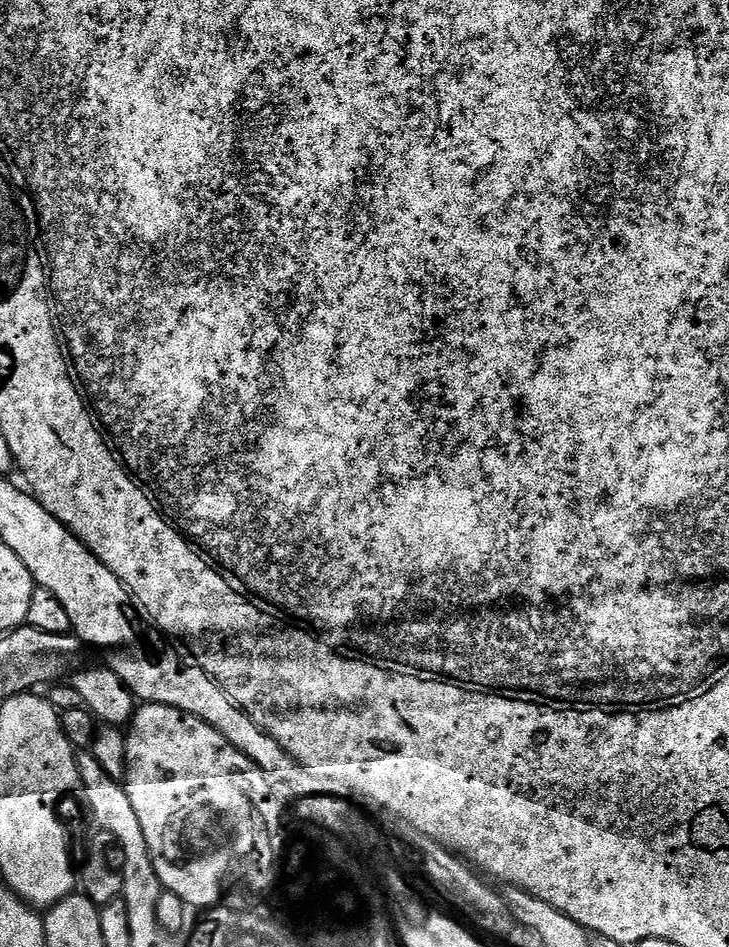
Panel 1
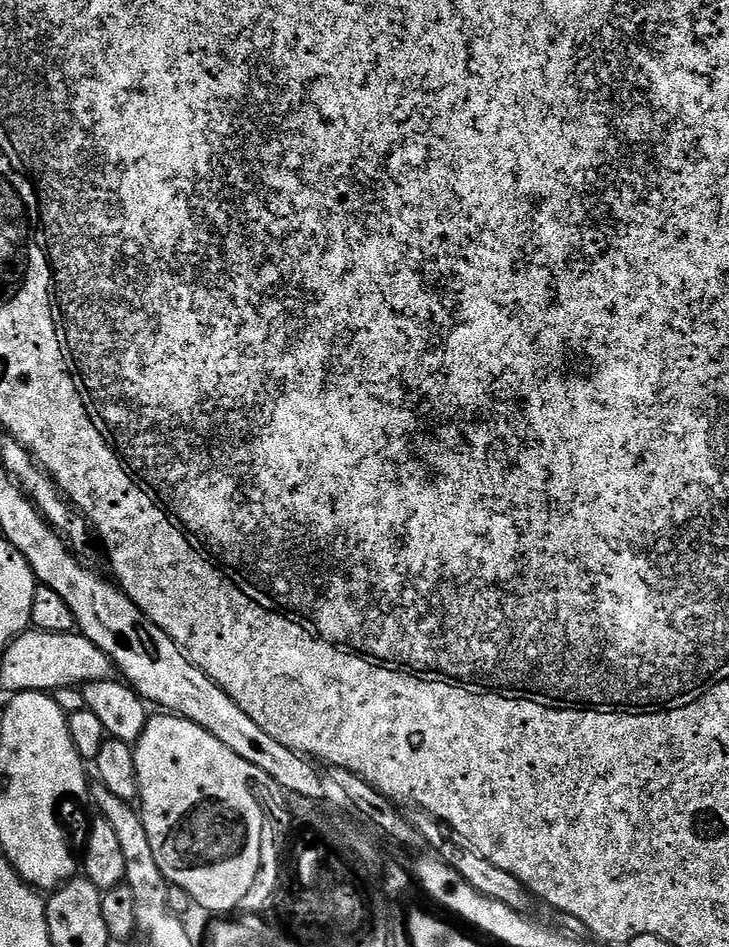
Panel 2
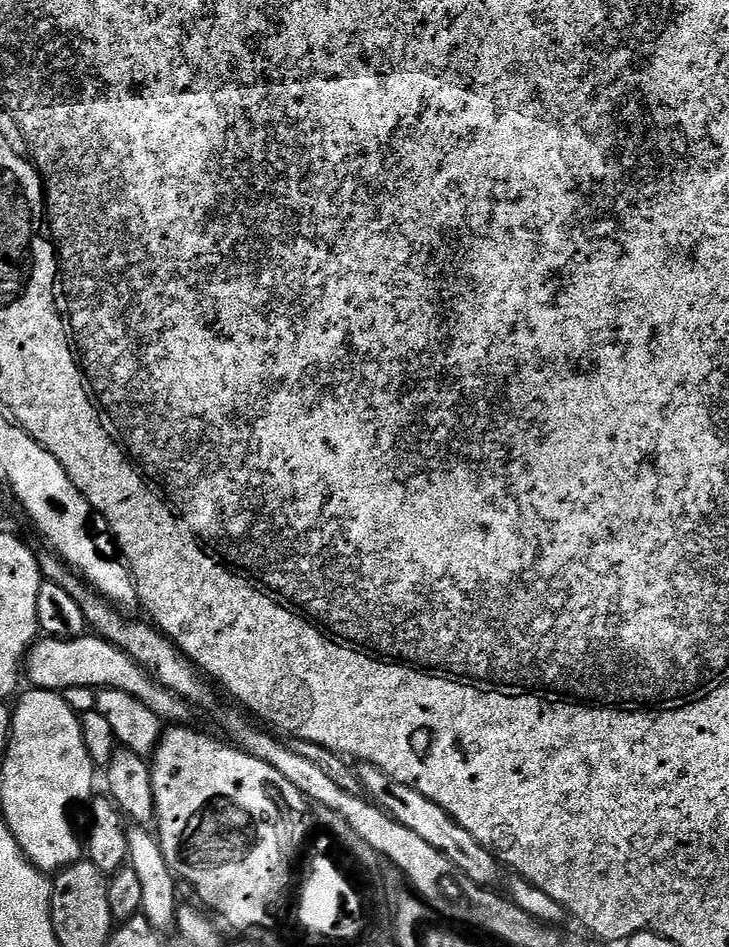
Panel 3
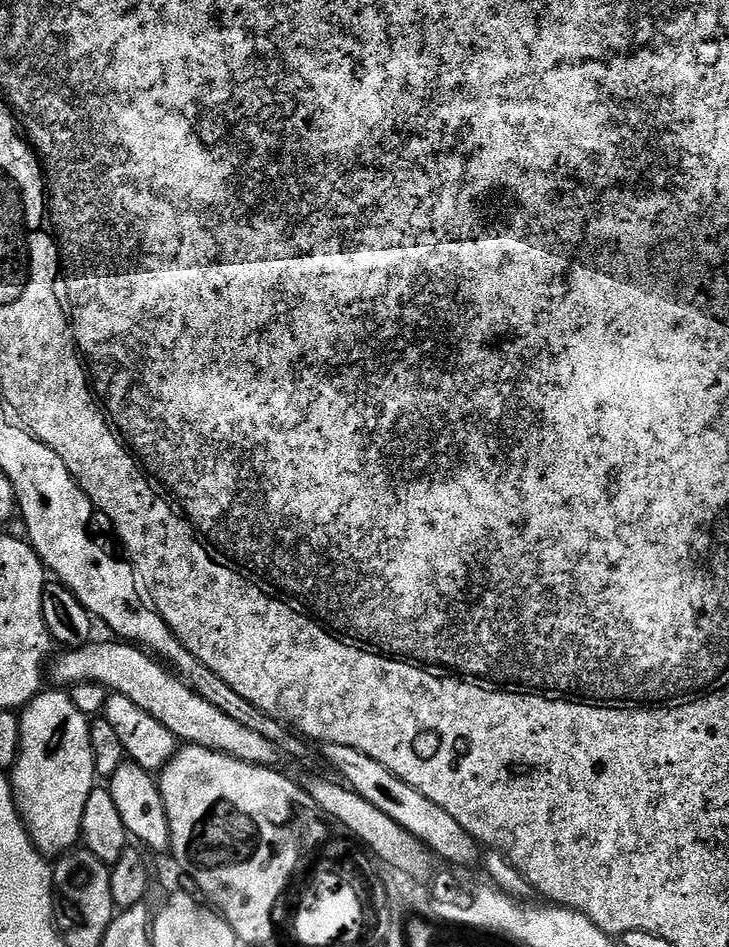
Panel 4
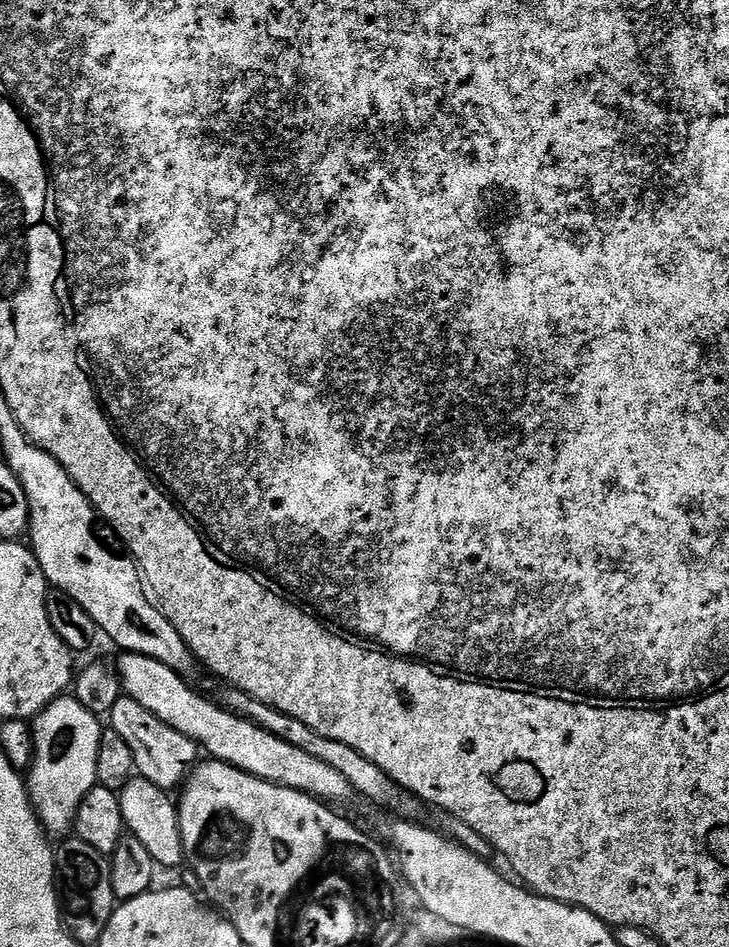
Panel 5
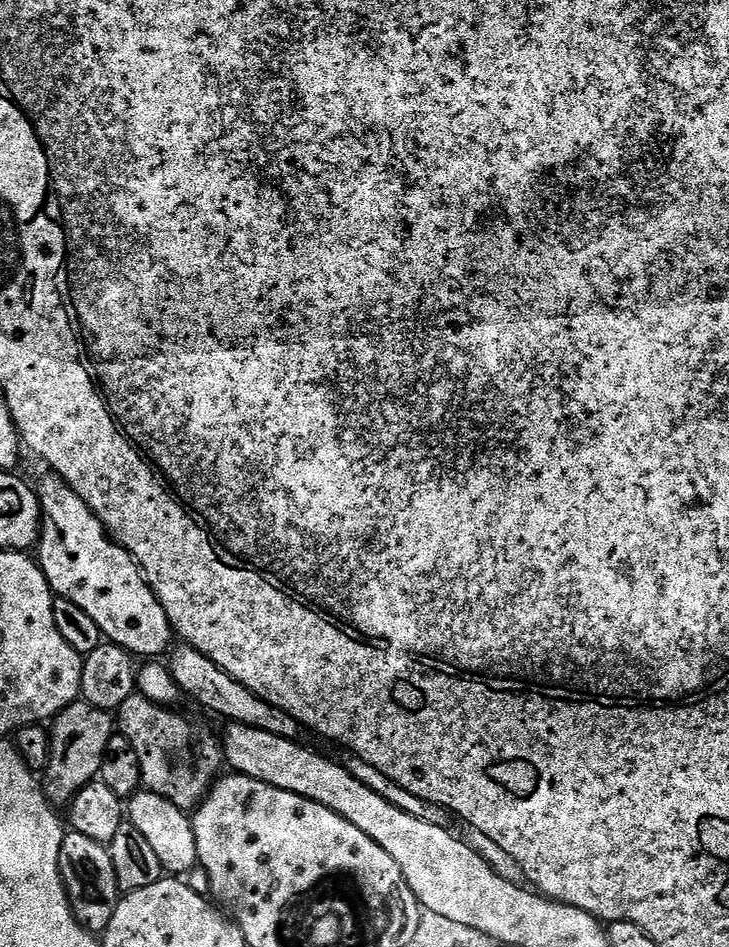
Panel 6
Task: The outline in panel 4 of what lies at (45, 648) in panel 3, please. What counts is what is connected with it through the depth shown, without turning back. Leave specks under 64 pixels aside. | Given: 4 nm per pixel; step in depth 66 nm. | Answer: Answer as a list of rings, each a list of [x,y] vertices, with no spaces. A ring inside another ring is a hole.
[[[89,642],[83,648],[61,651],[61,656],[57,655],[51,661],[51,679],[53,676],[60,686],[101,684],[109,693],[130,698],[134,706],[139,706],[141,710],[146,710],[146,714],[150,714],[150,718],[162,722],[162,726],[166,726],[166,730],[170,730],[175,734],[177,741],[184,744],[202,746],[206,750],[221,752],[230,758],[238,758],[247,764],[258,764],[262,768],[270,768],[281,762],[282,755],[274,746],[274,742],[266,742],[262,734],[251,732],[247,726],[234,722],[234,718],[222,714],[218,706],[210,706],[206,698],[199,696],[187,682],[175,671],[165,667],[155,655],[149,654],[132,642],[96,643]]]

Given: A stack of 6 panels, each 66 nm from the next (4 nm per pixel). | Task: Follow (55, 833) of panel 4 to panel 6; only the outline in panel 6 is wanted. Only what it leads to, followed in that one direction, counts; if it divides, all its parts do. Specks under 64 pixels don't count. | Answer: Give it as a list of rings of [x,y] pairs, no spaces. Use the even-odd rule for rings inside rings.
[[[77,702],[64,708],[59,716],[51,721],[50,739],[46,749],[48,777],[42,780],[42,791],[53,805],[67,805],[76,797],[77,792],[81,792],[99,777],[100,768],[105,762],[107,744],[113,735],[113,717],[83,702]]]

